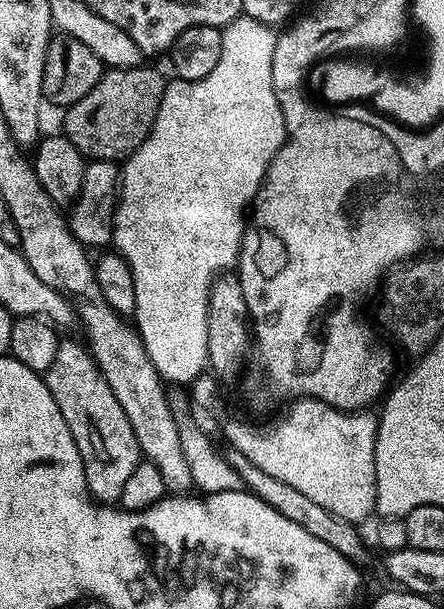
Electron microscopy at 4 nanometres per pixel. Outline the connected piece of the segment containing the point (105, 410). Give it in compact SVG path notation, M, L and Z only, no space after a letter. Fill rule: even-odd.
M67 338L60 339L57 346L57 358L53 358L53 366L49 366L45 379L61 410L61 418L65 418L73 434L73 442L81 454L81 462L87 479L87 491L96 501L104 500L107 503L104 505L114 505L118 501L129 474L133 474L133 470L141 462L139 443L133 434L133 426L129 426L129 418L125 418L125 410L121 410L121 402L117 402L109 382L95 363L95 358L90 351L84 347L82 349L75 341L67 340Z

